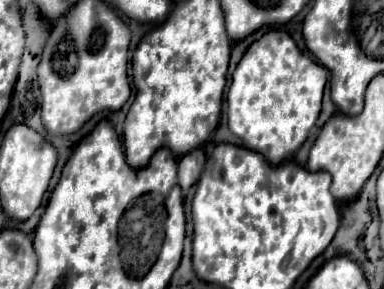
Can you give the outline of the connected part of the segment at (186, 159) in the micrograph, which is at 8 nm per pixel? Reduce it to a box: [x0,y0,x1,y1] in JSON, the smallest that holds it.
[179,148,205,190]

